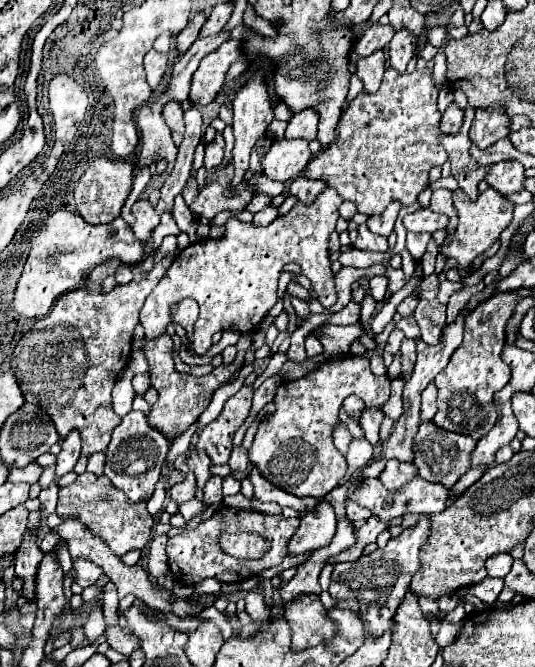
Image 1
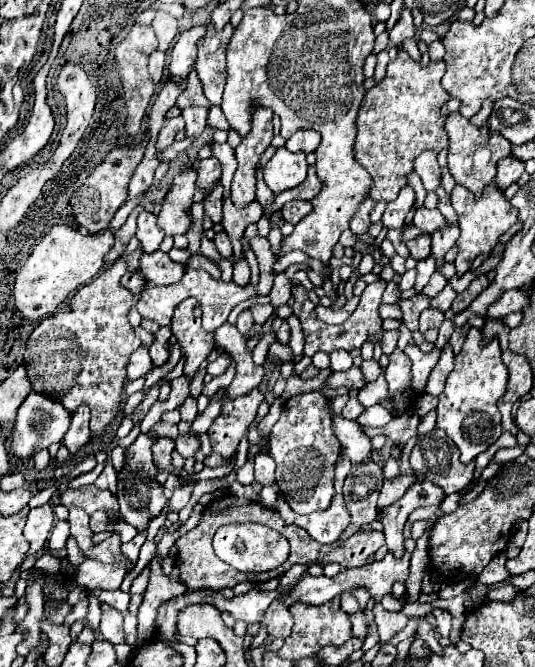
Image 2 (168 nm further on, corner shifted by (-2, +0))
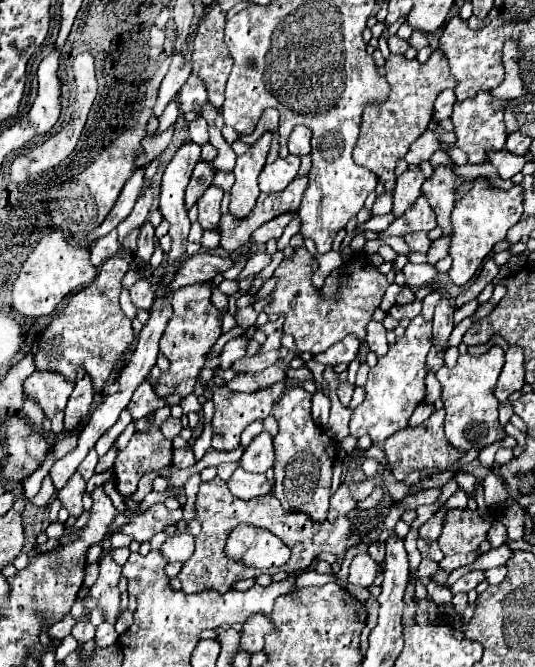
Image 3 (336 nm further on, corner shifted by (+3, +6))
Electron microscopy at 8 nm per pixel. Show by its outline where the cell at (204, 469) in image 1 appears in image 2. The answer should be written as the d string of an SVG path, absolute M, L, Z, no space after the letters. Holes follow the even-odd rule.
M179 434L177 440L175 440L175 448L177 452L183 456L183 458L189 458L189 456L195 456L197 450L199 450L199 440L191 434Z

